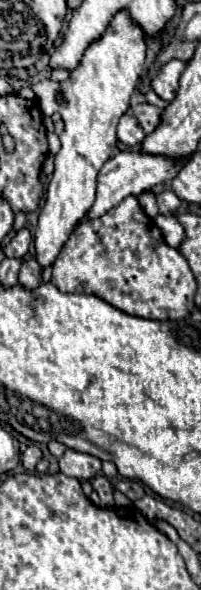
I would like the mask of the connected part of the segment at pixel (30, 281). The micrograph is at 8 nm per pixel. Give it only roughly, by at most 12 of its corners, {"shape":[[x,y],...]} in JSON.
{"shape":[[26,259],[20,269],[20,285],[36,289],[42,283],[36,259]]}

